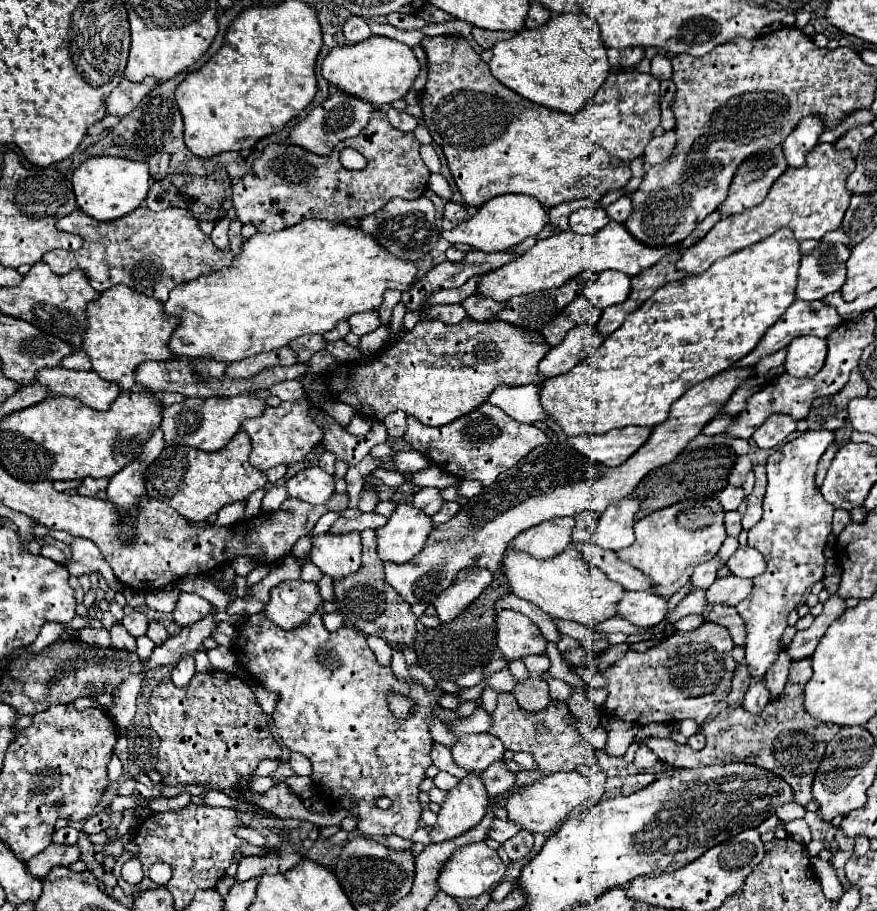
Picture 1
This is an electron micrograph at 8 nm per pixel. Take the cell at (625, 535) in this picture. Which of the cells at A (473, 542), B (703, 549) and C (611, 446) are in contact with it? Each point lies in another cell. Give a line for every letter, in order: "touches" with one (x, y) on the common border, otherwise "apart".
A: touches (617, 502)
B: touches (634, 536)
C: apart

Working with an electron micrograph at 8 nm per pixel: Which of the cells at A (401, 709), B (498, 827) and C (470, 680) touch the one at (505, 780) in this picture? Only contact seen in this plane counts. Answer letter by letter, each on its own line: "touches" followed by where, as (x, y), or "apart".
A: apart
B: apart
C: apart

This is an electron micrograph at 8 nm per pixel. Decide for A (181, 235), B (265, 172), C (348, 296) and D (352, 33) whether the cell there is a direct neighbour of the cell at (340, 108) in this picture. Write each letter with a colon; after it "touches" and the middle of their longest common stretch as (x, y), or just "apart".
A: apart
B: touches (336, 145)
C: apart
D: apart

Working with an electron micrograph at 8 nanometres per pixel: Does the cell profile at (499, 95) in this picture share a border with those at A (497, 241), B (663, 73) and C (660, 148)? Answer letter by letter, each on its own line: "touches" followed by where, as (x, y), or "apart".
A: touches (516, 193)
B: touches (655, 76)
C: touches (647, 144)

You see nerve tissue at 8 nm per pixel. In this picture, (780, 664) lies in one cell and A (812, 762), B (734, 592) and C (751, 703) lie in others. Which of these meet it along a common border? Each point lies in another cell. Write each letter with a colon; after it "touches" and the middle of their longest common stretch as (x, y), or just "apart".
A: touches (785, 682)
B: apart
C: touches (767, 687)

